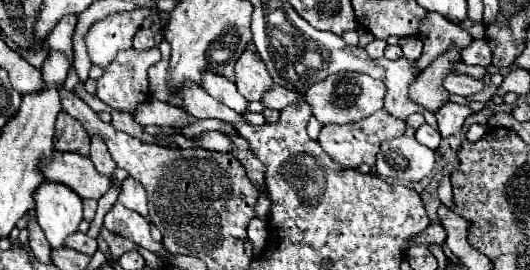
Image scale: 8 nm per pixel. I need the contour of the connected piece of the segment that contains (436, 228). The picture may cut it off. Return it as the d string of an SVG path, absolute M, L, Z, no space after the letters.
M431 223L428 228L418 235L412 237L408 244L402 249L403 254L414 245L421 244L438 244L441 245L445 242L447 233L441 224Z

